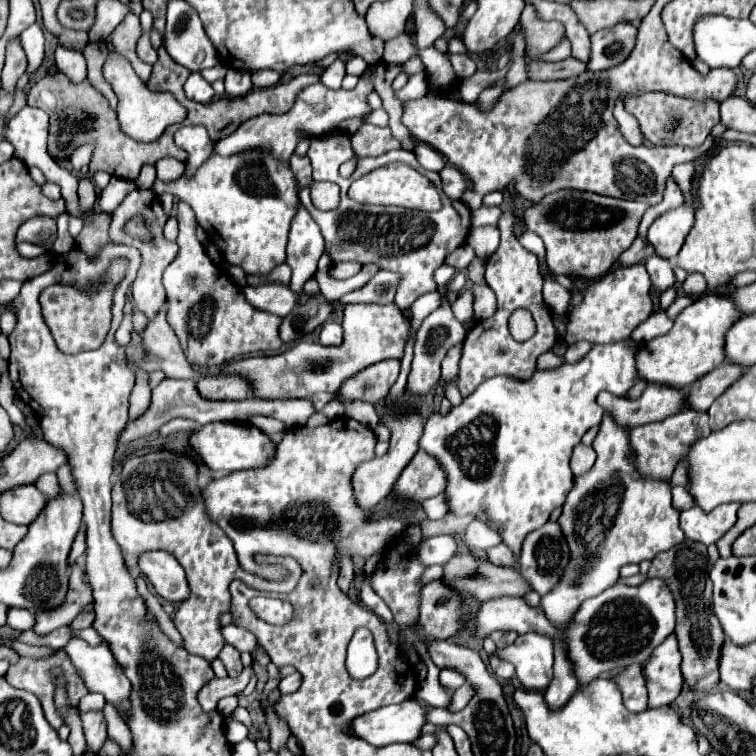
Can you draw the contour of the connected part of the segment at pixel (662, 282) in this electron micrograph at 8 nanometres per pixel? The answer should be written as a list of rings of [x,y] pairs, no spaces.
[[[652,255],[648,261],[646,261],[646,269],[650,273],[650,279],[652,283],[658,287],[658,291],[664,291],[668,289],[676,279],[674,279],[674,267],[670,265],[668,259],[660,259],[660,255]]]

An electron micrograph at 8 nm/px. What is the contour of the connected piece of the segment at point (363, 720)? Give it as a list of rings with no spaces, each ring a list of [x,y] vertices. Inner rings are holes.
[[[408,699],[404,703],[386,705],[360,715],[350,723],[348,731],[376,747],[412,743],[420,737],[420,731],[426,725],[426,713],[428,707],[422,707],[416,699]]]

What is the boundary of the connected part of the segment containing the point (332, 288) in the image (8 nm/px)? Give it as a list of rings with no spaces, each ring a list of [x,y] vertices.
[[[324,253],[320,257],[320,263],[318,263],[318,271],[316,271],[316,279],[320,283],[320,291],[322,295],[328,299],[328,301],[336,301],[340,299],[340,295],[346,295],[358,287],[364,287],[364,283],[368,279],[372,279],[372,275],[376,275],[380,271],[380,267],[364,267],[356,277],[350,277],[350,279],[344,279],[344,281],[336,281],[328,275],[328,266],[330,266],[331,260],[327,253]]]

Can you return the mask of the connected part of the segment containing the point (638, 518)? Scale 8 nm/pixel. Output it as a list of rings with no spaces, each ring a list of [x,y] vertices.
[[[606,411],[592,441],[598,455],[596,463],[586,475],[574,479],[574,487],[562,505],[558,523],[570,547],[570,561],[560,583],[540,601],[546,617],[560,627],[574,617],[582,601],[612,587],[620,577],[620,567],[654,559],[658,553],[684,541],[684,533],[678,527],[680,511],[672,505],[670,481],[648,479],[636,471],[628,435],[630,429],[620,427]]]

